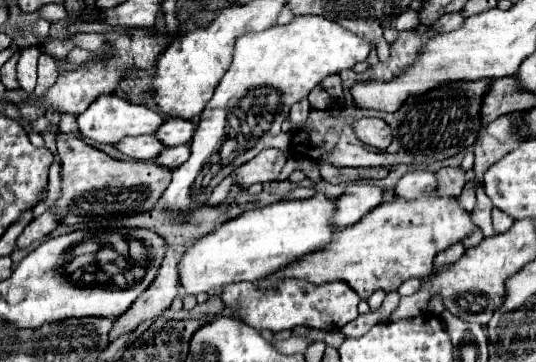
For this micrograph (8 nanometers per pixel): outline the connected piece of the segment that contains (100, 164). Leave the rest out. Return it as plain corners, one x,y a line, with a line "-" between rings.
56,134
58,156
62,160
62,196
52,206
62,218
62,224
78,224
78,222
114,222
122,220
146,210
152,210
162,192
166,190
168,182
172,180
172,170
166,166
158,166
152,160
116,160
102,150
96,150
84,144
80,138
70,134

